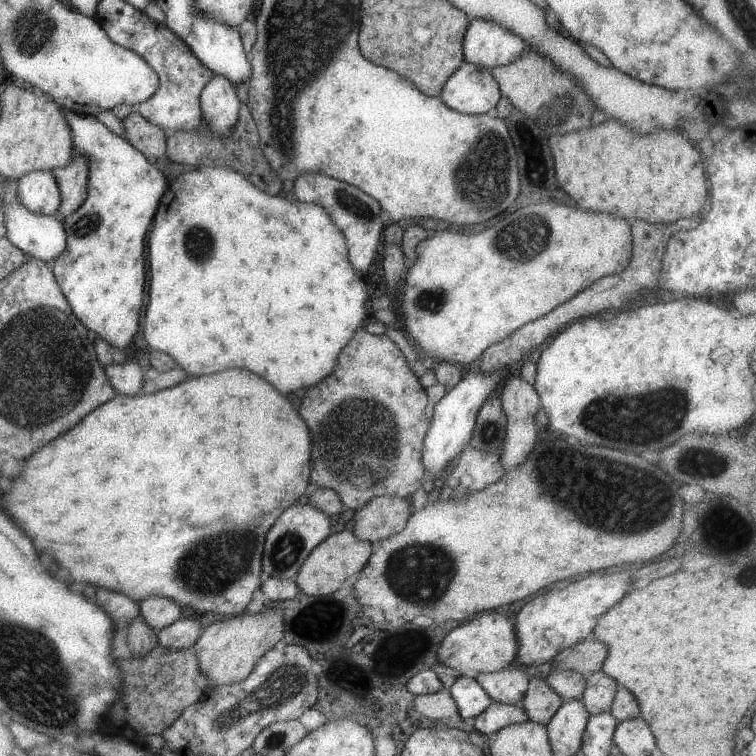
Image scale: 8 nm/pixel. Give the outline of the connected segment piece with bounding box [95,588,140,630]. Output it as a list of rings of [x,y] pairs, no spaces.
[[[103,588],[95,592],[95,602],[107,612],[115,630],[117,630],[118,623],[126,625],[127,628],[128,624],[140,614],[137,602],[121,593],[109,592]]]

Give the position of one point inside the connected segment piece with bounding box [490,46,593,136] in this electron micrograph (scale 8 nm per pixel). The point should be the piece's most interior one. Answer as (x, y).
(532, 85)

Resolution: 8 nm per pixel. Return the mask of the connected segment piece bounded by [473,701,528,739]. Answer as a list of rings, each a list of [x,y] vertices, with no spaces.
[[[491,704],[474,718],[474,730],[485,739],[490,739],[501,728],[512,724],[521,724],[528,720],[528,716],[520,704],[506,705]]]

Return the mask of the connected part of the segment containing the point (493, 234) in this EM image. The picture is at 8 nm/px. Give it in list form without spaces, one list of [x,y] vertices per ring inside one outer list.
[[[555,202],[519,208],[477,234],[435,232],[417,244],[414,260],[405,269],[401,296],[405,330],[427,356],[466,369],[473,366],[489,345],[503,340],[525,323],[541,318],[599,277],[623,272],[631,253],[632,236],[623,218],[591,214]]]

